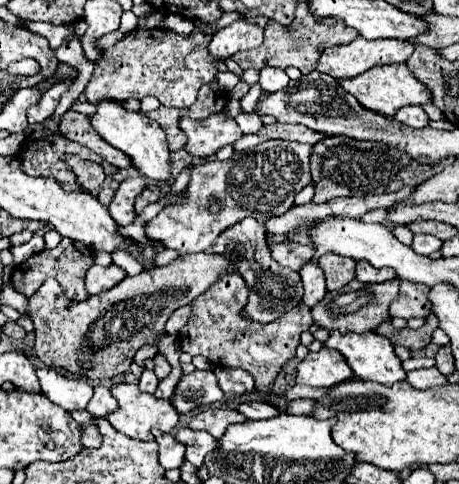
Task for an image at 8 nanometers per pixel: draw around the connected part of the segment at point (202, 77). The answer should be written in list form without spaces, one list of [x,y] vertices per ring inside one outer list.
[[[199,28],[193,30],[191,38],[167,30],[135,30],[127,34],[113,48],[105,50],[103,58],[95,64],[95,72],[87,82],[83,94],[89,104],[103,100],[125,102],[129,98],[155,96],[161,106],[189,108],[203,84],[215,80],[213,58],[207,52],[209,36],[203,36]]]

